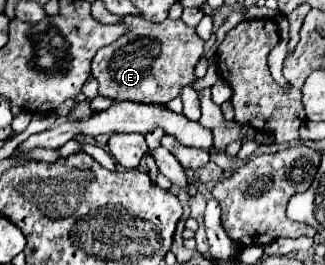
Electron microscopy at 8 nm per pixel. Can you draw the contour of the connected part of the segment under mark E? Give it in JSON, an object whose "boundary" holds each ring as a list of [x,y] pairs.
{"boundary":[[[124,16],[122,26],[128,32],[118,40],[114,40],[112,44],[100,48],[92,60],[92,76],[98,80],[102,96],[108,96],[118,102],[132,100],[132,102],[144,102],[144,104],[166,104],[168,100],[180,94],[180,88],[184,84],[190,84],[196,78],[194,66],[202,56],[202,48],[204,48],[204,40],[196,34],[196,28],[186,26],[180,18],[178,20],[166,18],[160,24],[152,24],[148,20],[140,20],[140,16]]]}

